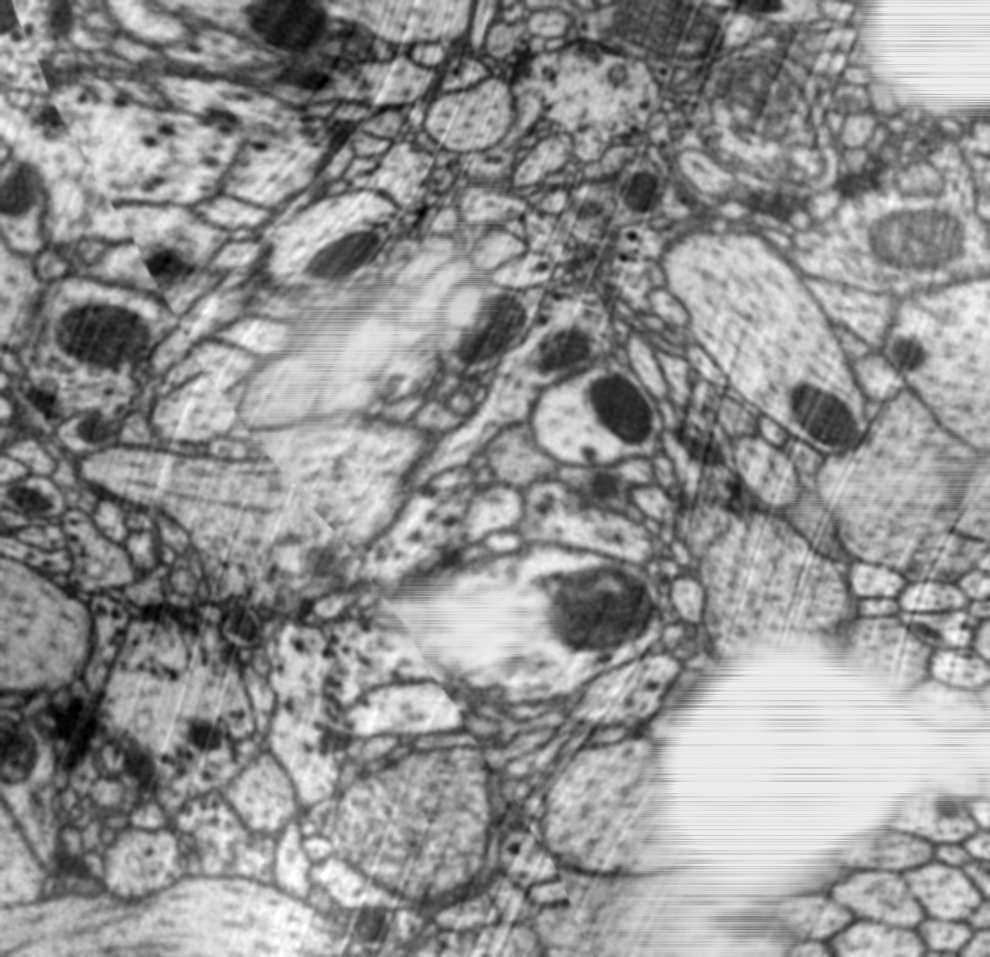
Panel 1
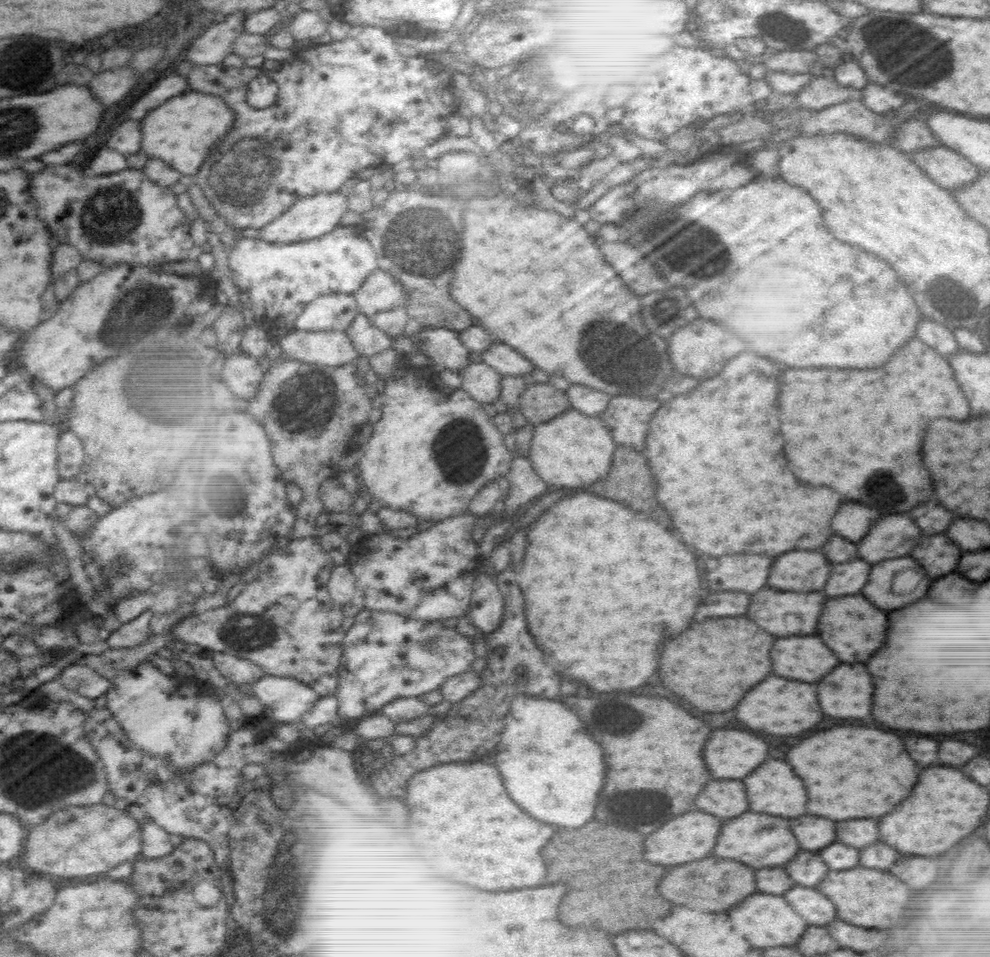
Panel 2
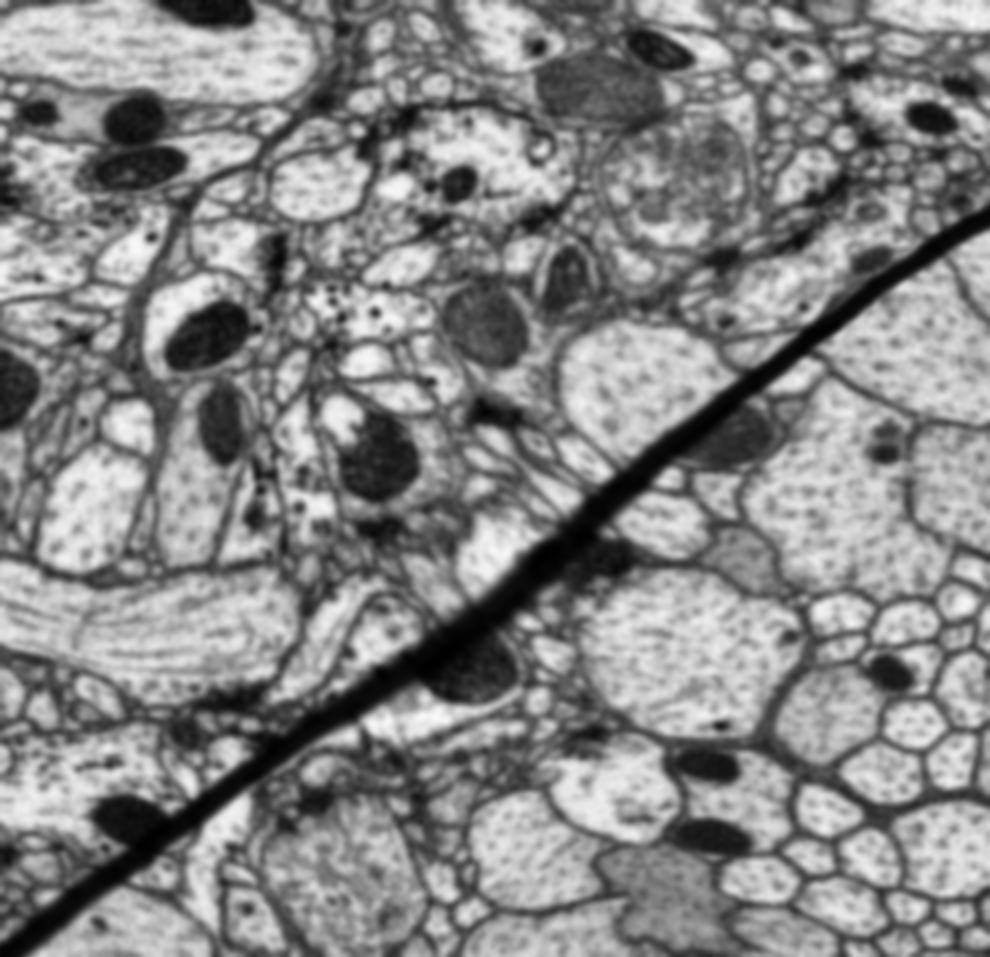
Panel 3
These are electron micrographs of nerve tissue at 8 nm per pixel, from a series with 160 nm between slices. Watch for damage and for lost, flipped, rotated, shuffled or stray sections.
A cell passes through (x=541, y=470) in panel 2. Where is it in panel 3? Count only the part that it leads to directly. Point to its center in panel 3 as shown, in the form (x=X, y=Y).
(x=665, y=525)

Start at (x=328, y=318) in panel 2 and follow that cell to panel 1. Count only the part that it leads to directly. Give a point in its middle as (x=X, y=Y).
(x=494, y=248)

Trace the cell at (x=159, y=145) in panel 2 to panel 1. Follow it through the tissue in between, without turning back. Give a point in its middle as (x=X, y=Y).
(x=478, y=120)

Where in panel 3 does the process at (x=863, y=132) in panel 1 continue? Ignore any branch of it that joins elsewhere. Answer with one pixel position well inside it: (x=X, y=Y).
(x=816, y=171)

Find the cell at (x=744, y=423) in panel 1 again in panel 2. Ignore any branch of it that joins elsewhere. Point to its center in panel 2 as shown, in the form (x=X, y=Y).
(x=539, y=402)

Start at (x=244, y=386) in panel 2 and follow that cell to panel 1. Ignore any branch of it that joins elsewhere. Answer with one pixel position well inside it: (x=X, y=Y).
(x=436, y=252)

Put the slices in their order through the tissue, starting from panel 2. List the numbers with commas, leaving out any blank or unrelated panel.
2, 3, 1

